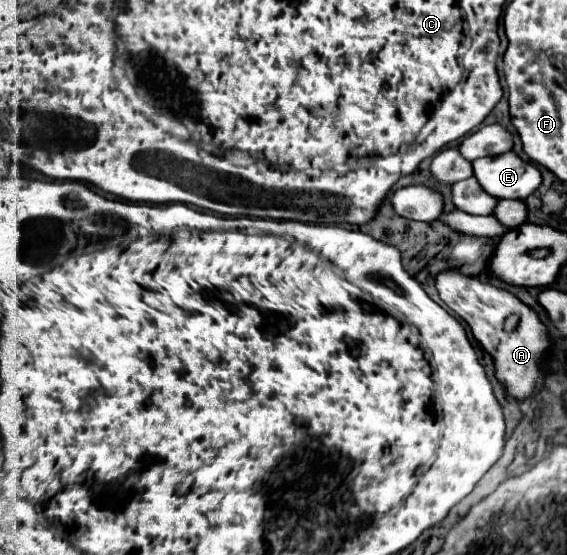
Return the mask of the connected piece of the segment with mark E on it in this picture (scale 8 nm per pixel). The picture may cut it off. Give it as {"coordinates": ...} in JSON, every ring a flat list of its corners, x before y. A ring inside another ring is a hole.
{"coordinates":[[513,150,473,162,475,178,485,192,497,198,527,198,541,186,541,172,535,164,521,160]]}

